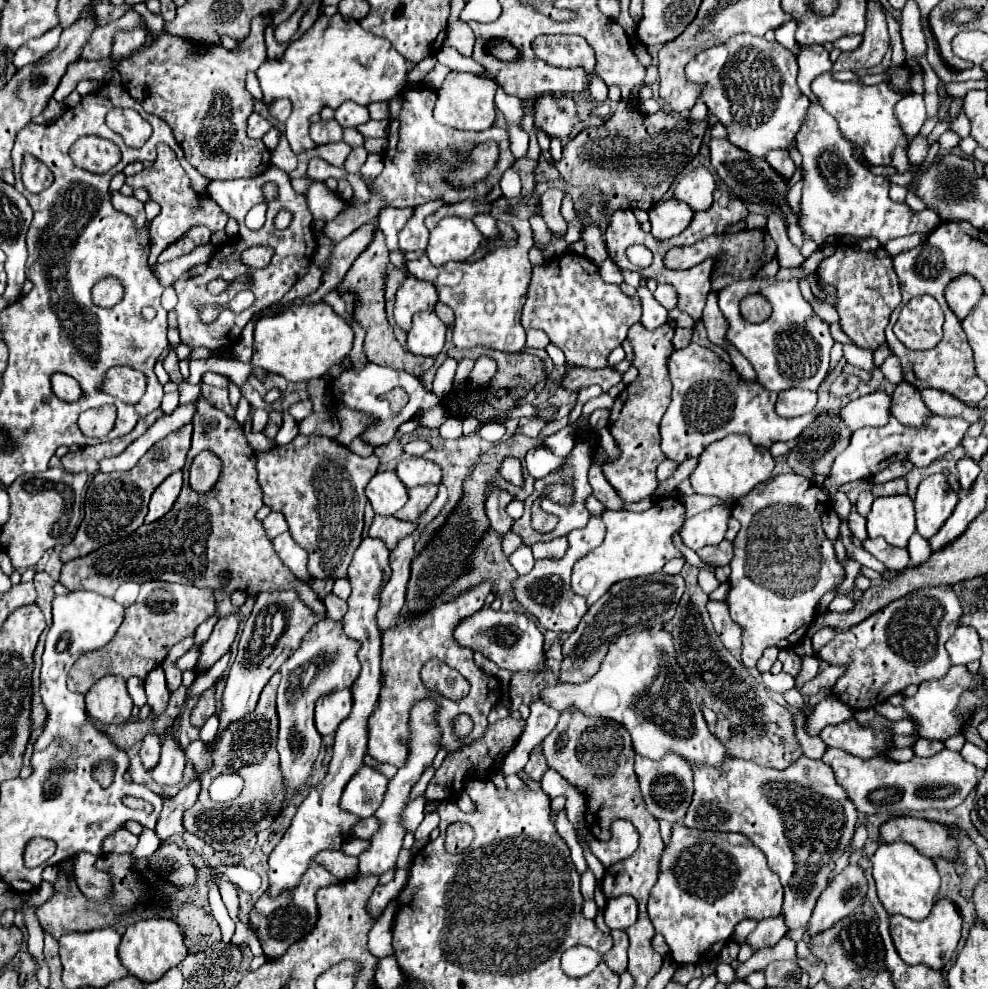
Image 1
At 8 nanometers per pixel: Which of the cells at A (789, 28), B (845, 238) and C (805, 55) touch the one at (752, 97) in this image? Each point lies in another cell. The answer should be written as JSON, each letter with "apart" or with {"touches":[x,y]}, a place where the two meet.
{"A":{"touches":[786,47]},"B":{"touches":[801,122]},"C":{"touches":[797,82]}}

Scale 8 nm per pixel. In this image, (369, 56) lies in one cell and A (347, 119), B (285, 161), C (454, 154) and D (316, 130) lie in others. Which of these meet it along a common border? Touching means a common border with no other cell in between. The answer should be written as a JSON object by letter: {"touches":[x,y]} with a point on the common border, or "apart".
{"A":{"touches":[351,101]},"B":{"touches":[290,145]},"C":{"touches":[398,93]},"D":{"touches":[310,136]}}

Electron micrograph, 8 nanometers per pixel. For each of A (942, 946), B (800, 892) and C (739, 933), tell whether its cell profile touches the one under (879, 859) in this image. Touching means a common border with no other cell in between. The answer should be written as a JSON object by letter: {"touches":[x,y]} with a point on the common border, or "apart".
{"A":{"touches":[916,919]},"B":"apart","C":"apart"}

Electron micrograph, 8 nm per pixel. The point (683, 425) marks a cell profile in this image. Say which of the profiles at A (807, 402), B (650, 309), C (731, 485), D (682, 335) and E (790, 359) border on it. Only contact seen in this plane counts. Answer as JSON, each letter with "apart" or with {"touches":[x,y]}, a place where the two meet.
{"A":{"touches":[788,417]},"B":"apart","C":{"touches":[734,433]},"D":{"touches":[683,347]},"E":{"touches":[765,387]}}

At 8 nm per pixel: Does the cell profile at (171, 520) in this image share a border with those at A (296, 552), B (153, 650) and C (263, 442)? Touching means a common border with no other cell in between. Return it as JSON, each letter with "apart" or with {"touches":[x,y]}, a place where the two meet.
{"A":{"touches":[286,565]},"B":{"touches":[179,583]},"C":{"touches":[247,441]}}

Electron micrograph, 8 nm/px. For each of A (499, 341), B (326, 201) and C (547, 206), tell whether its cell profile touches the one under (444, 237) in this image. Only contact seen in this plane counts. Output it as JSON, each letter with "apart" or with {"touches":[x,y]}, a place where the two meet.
{"A":{"touches":[444,263]},"B":"apart","C":"apart"}

